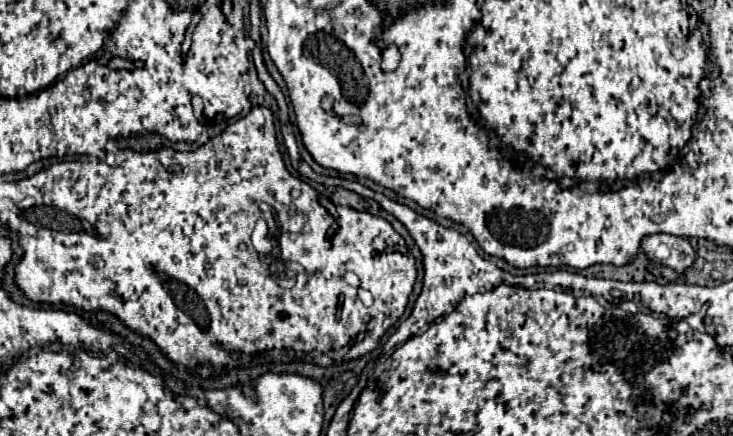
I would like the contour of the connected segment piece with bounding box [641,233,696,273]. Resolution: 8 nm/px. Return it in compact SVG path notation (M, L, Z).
M659 233L659 235L649 235L642 241L641 250L653 259L653 253L657 251L659 245L667 245L669 247L669 257L663 259L661 263L667 267L673 267L675 271L683 273L683 269L690 267L696 257L696 252L691 243L683 237L675 237L675 235L667 235L667 233Z

